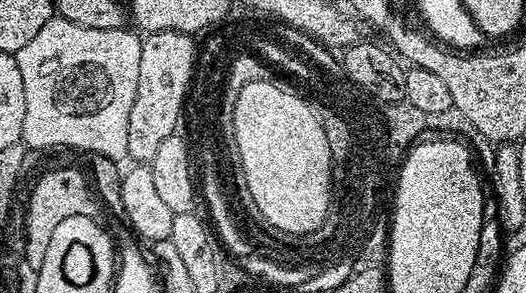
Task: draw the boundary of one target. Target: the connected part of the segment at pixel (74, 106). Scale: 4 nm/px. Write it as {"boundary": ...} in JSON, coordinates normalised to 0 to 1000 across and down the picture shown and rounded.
{"boundary":[[[110,55],[97,61],[32,188],[40,287],[48,287],[48,423],[42,481],[82,512],[87,498],[137,498],[148,519],[207,532],[232,556],[245,505],[245,382],[260,341],[260,256],[268,246],[272,130],[255,99],[154,96]]]}

